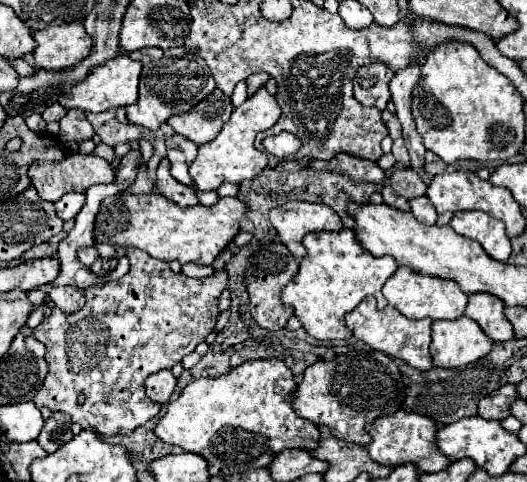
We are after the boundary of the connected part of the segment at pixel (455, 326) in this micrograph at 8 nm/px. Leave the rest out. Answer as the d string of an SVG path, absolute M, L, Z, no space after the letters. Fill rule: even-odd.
M467 316L457 320L435 320L431 356L433 366L459 368L467 366L489 354L491 340L483 336L483 330Z

